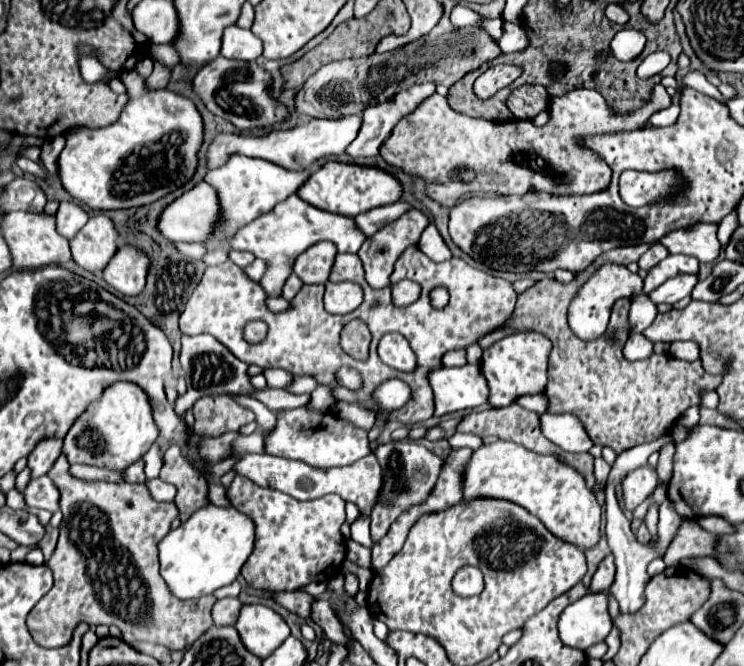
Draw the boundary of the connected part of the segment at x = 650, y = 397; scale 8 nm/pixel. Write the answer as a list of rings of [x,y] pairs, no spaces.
[[[632,245],[632,247],[618,247],[618,249],[612,249],[608,253],[604,253],[602,257],[598,257],[586,271],[578,273],[574,277],[572,283],[568,285],[562,285],[554,279],[542,279],[538,281],[532,289],[524,291],[522,295],[518,295],[518,303],[516,303],[516,309],[512,313],[512,317],[508,319],[508,323],[494,331],[492,335],[486,335],[480,339],[480,347],[490,347],[494,341],[502,339],[504,335],[510,335],[510,333],[516,333],[516,331],[540,331],[544,333],[552,343],[552,353],[550,353],[550,367],[548,367],[548,373],[550,373],[550,379],[548,379],[548,385],[544,389],[544,395],[548,397],[548,413],[572,413],[576,415],[584,429],[588,431],[588,437],[592,439],[594,445],[606,445],[610,449],[614,449],[616,453],[622,453],[630,447],[636,447],[636,445],[642,445],[642,443],[650,443],[654,439],[658,439],[660,435],[666,435],[670,433],[674,421],[692,405],[700,405],[700,395],[702,391],[714,391],[720,381],[722,381],[722,375],[708,375],[704,371],[704,367],[700,367],[700,361],[678,361],[670,355],[652,355],[650,359],[646,361],[626,361],[624,355],[622,355],[622,345],[626,343],[626,337],[628,337],[628,311],[631,305],[631,299],[619,299],[613,305],[611,311],[610,321],[607,330],[600,339],[594,339],[594,341],[580,341],[568,327],[568,321],[566,321],[566,313],[568,313],[568,305],[570,301],[574,299],[576,291],[594,275],[594,271],[604,265],[604,263],[620,263],[620,265],[628,265],[632,261],[638,261],[640,255],[648,249],[650,245]]]

